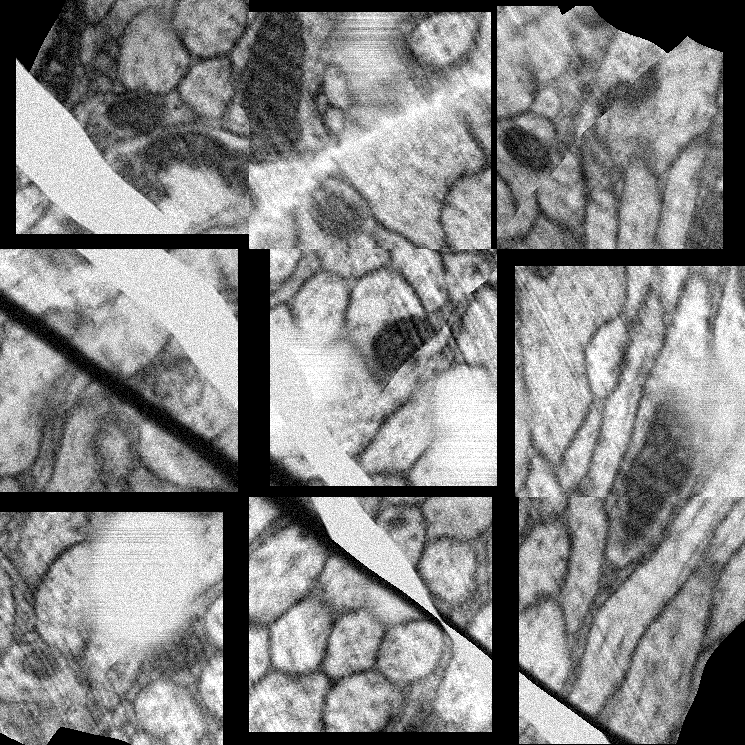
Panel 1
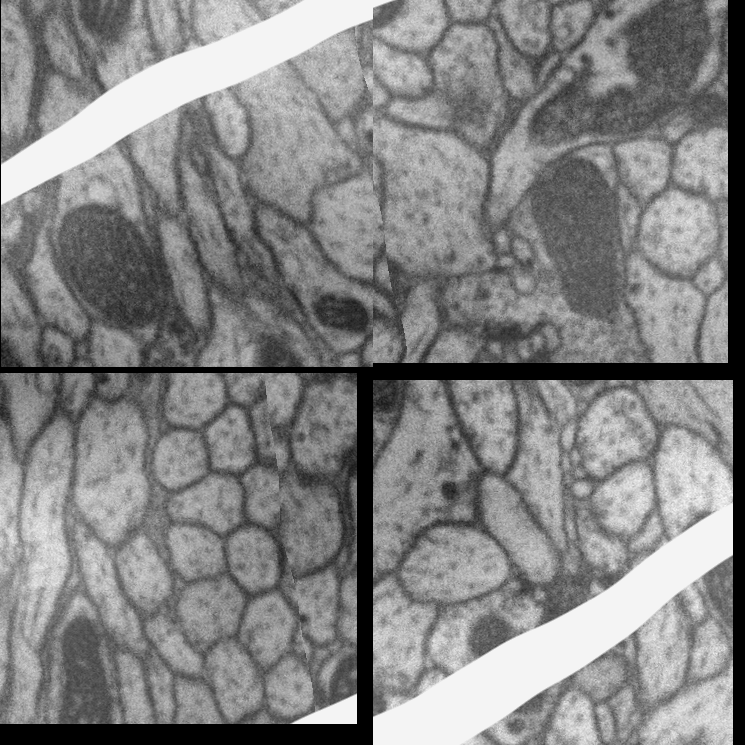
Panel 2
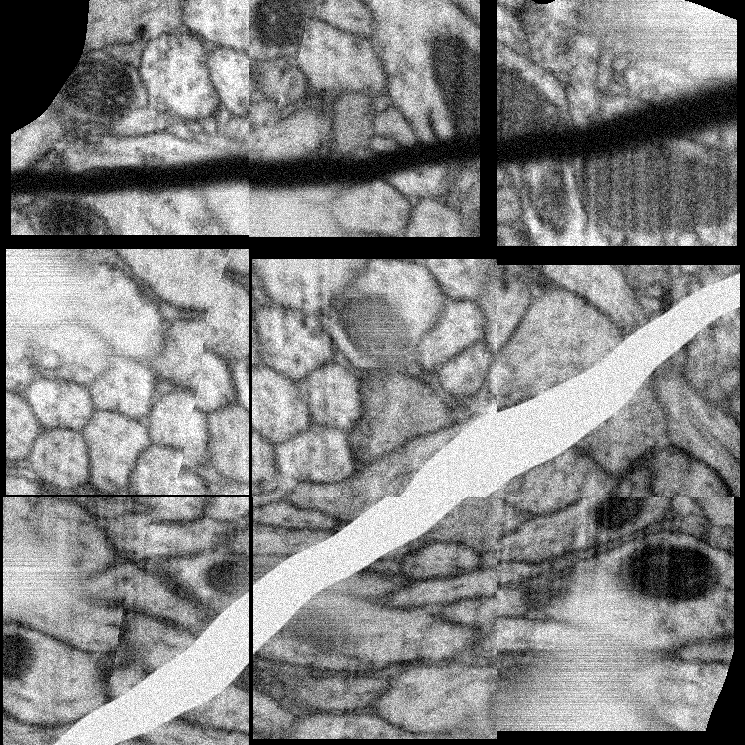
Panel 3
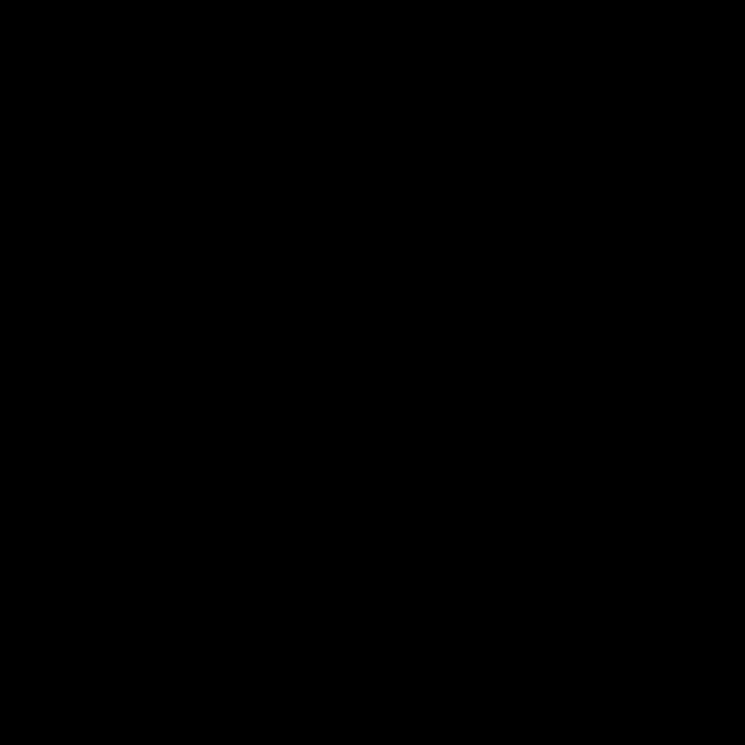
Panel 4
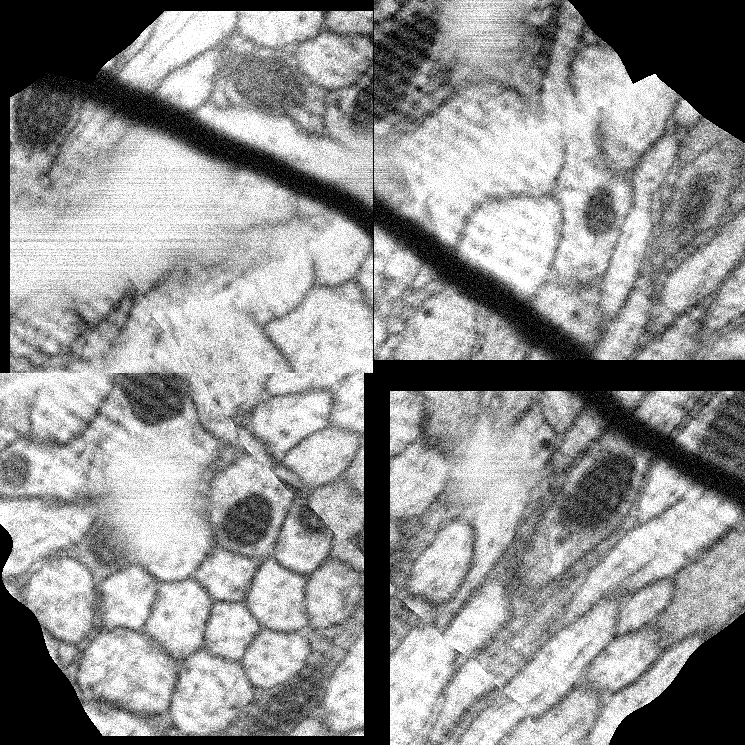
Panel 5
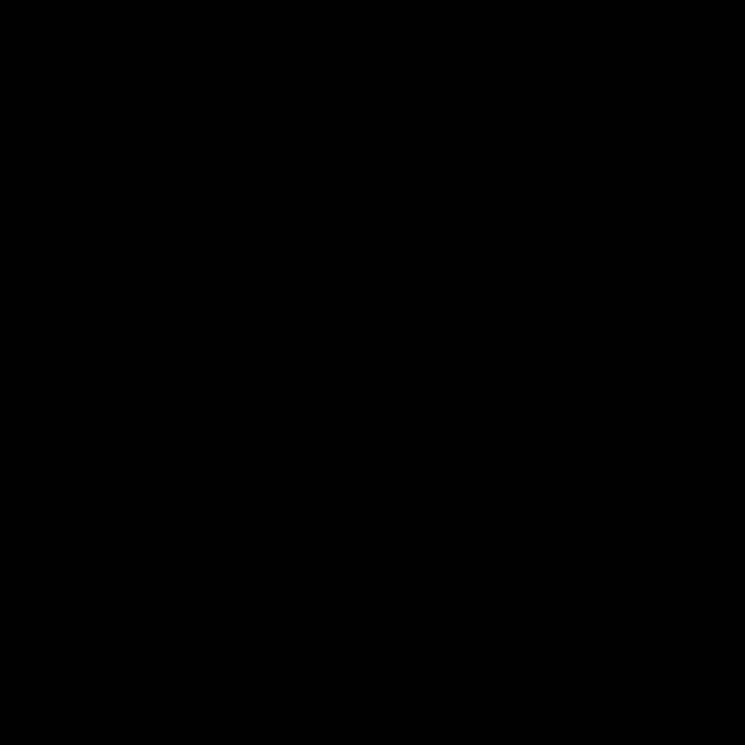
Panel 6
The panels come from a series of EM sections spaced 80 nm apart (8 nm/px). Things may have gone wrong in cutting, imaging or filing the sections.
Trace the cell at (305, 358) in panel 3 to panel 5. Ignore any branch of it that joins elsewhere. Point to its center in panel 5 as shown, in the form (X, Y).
(281, 422)

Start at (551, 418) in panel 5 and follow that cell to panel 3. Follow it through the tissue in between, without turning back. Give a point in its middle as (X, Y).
(441, 559)

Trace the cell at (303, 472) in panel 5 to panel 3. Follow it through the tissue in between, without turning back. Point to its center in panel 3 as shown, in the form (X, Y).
(271, 405)

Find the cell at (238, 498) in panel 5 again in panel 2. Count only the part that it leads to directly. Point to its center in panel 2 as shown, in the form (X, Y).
(309, 535)

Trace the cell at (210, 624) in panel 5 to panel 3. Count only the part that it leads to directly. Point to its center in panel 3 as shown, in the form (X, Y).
(61, 402)

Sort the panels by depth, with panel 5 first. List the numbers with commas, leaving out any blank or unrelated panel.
5, 1, 2, 3

